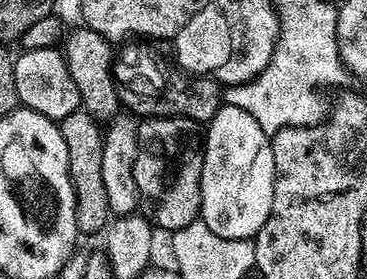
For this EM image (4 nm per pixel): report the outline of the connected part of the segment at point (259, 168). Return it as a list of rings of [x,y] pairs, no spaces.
[[[221,103],[220,109],[214,114],[212,120],[207,121],[206,135],[202,140],[204,161],[200,171],[200,215],[218,238],[234,238],[235,240],[252,240],[266,218],[272,213],[274,202],[274,182],[276,181],[276,167],[272,153],[271,139],[246,114],[246,110],[238,110],[238,106]]]

